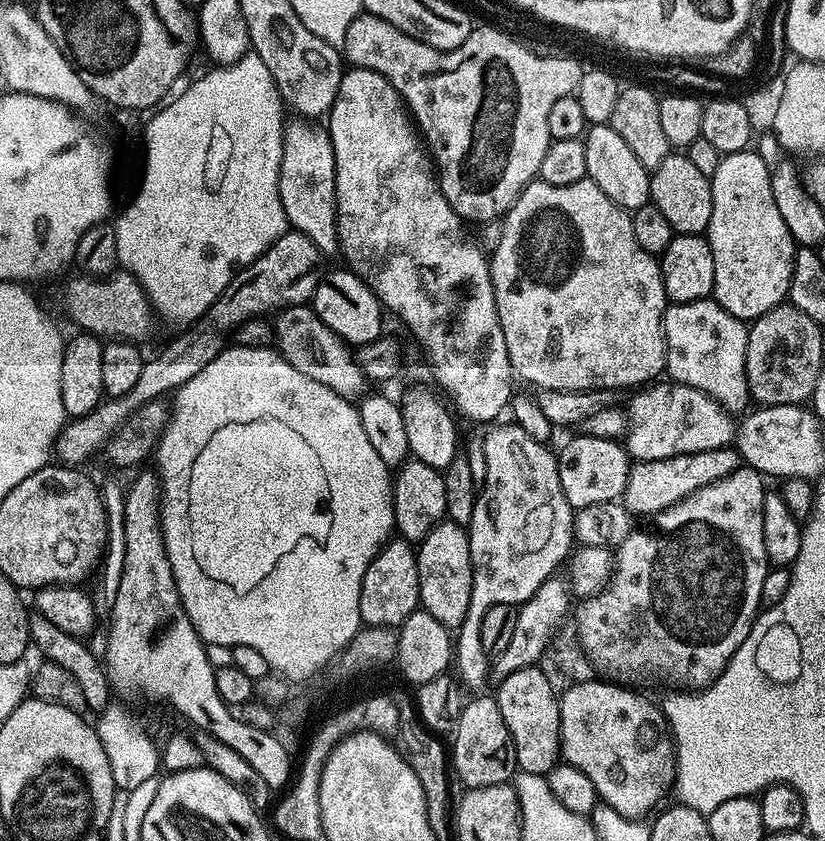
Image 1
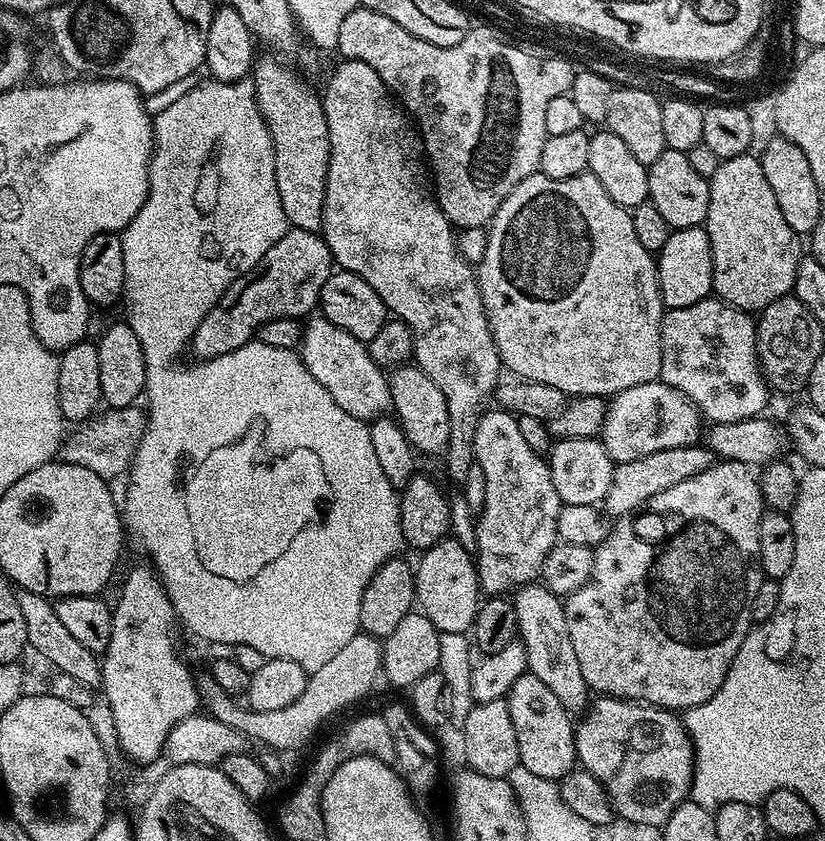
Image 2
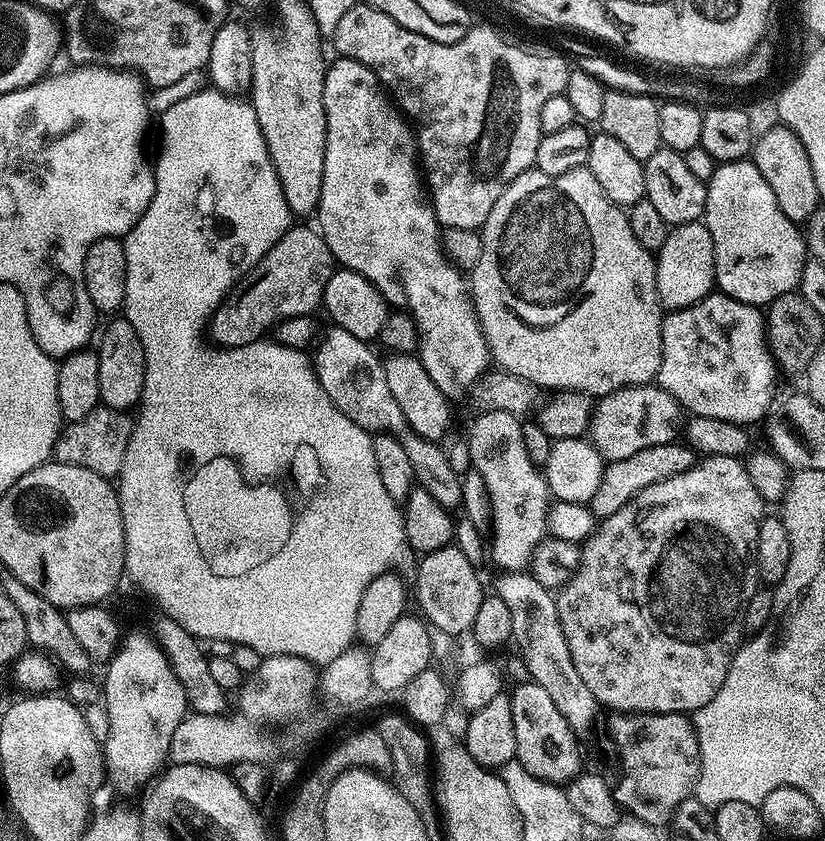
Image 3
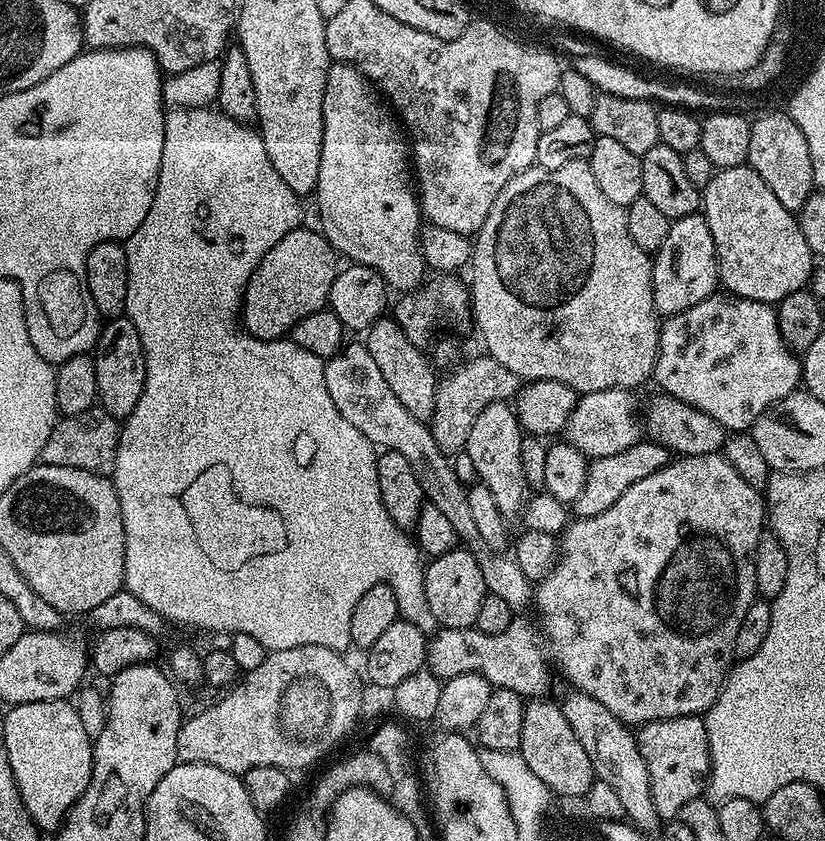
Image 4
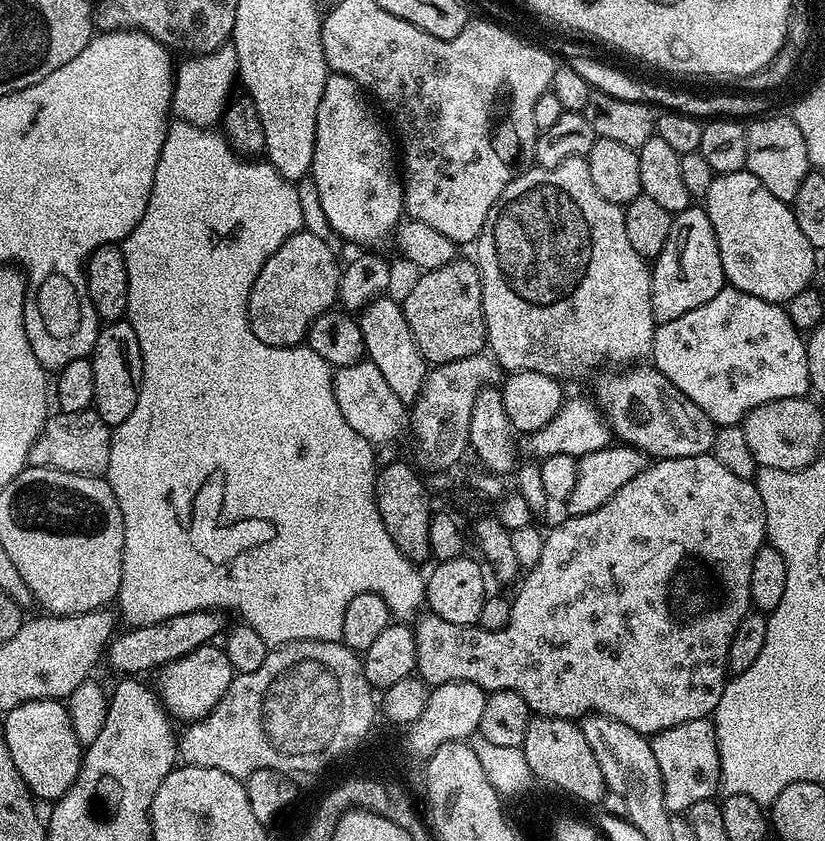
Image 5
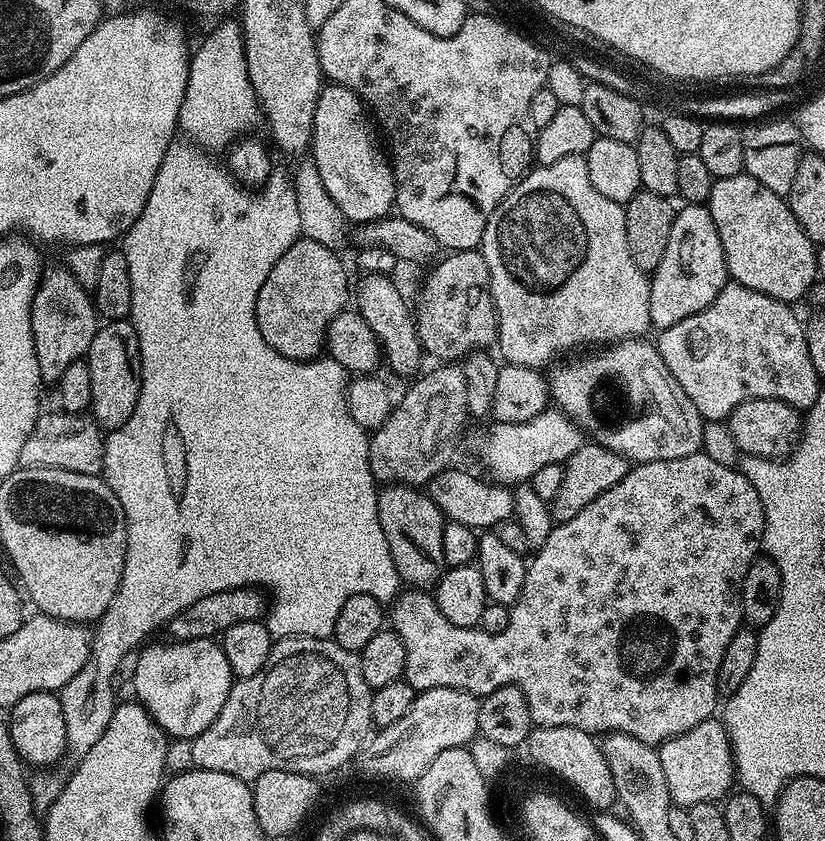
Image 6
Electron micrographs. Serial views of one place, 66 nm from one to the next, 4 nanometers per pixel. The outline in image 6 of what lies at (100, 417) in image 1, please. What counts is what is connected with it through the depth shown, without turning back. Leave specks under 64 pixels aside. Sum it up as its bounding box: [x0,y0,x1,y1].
[256,239,350,360]

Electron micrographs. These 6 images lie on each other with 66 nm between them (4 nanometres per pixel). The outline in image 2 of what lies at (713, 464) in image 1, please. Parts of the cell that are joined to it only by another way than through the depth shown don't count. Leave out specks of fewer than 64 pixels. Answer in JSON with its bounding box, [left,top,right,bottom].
[602,443,714,518]

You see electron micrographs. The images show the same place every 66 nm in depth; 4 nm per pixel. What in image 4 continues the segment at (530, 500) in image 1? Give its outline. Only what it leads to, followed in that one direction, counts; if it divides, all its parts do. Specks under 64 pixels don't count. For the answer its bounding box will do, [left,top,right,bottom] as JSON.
[463,402,530,518]

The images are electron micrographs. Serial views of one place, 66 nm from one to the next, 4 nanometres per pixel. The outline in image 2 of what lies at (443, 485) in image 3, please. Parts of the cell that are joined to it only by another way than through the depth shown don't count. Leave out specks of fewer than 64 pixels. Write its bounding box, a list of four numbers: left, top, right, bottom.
[298,314,392,422]

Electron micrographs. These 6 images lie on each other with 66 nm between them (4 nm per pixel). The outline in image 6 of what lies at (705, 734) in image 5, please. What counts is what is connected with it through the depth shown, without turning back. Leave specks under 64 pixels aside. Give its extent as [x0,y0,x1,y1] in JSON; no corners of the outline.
[658,719,734,809]

